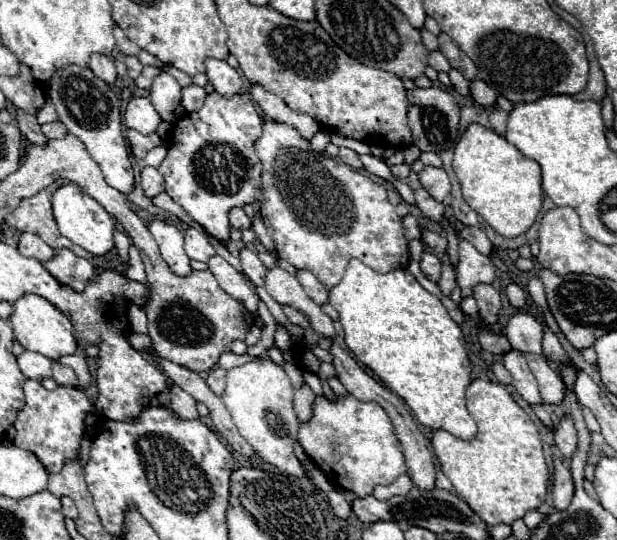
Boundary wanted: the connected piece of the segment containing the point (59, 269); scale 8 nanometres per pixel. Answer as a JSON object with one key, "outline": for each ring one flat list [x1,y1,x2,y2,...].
{"outline":[[58,249,54,259,44,263,46,271,60,283,74,291,84,291,86,283,96,277,96,269,88,259,74,255,70,249]]}

